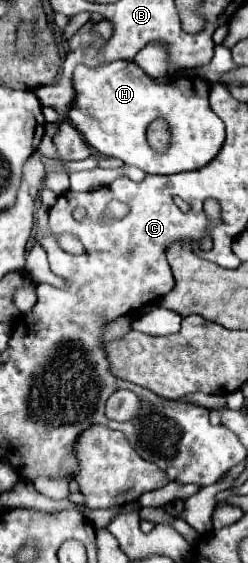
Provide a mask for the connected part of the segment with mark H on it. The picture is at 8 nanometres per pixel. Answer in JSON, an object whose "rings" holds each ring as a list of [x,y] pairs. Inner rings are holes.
{"rings":[[[118,60],[99,65],[99,67],[77,65],[73,71],[73,89],[75,89],[75,97],[69,109],[69,121],[75,125],[75,129],[101,155],[117,157],[127,165],[139,167],[143,173],[173,175],[173,173],[183,173],[183,171],[195,171],[195,169],[205,167],[211,159],[215,159],[215,155],[223,147],[223,141],[225,141],[223,121],[207,105],[209,89],[207,89],[207,81],[201,77],[179,77],[171,81],[169,85],[159,85],[137,63]],[[155,119],[165,119],[169,125],[169,133],[171,133],[167,151],[163,153],[157,153],[147,143],[147,127]]]}

